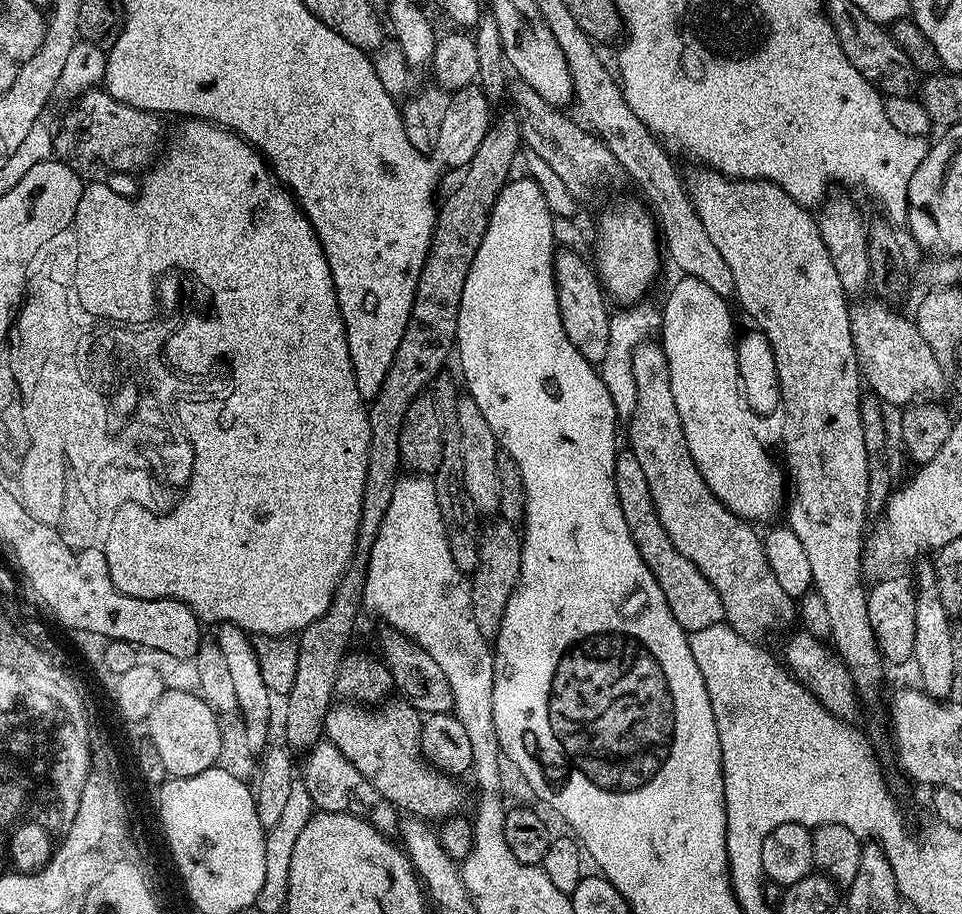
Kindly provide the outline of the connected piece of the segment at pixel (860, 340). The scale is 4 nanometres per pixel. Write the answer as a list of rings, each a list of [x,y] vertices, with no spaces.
[[[879,298],[871,299],[864,300],[861,304],[853,303],[848,314],[856,358],[860,361],[860,371],[863,379],[866,381],[867,387],[869,384],[873,388],[869,389],[885,405],[900,404],[899,406],[907,406],[917,402],[939,401],[944,388],[946,389],[944,371],[942,370],[942,366],[938,366],[938,360],[934,358],[930,346],[926,346],[926,338],[922,338],[915,319],[908,317],[907,320],[906,317],[899,316],[892,309],[892,306],[889,306],[885,301]]]

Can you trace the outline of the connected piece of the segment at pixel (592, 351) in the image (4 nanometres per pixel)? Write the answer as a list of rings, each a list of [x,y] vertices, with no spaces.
[[[557,251],[552,257],[552,277],[556,279],[556,297],[562,318],[562,330],[566,330],[566,338],[570,338],[574,350],[578,350],[582,358],[596,366],[606,354],[610,338],[610,309],[604,305],[605,293],[595,267],[583,259],[585,257],[578,252]]]

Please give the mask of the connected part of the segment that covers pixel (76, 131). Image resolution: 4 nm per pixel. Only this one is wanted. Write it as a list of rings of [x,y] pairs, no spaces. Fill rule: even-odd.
[[[89,90],[73,104],[76,105],[64,116],[64,125],[55,133],[54,152],[59,159],[69,164],[76,172],[87,174],[91,168],[105,168],[108,172],[138,171],[139,173],[157,159],[161,151],[160,124],[156,121],[159,119],[153,113],[139,112],[137,108],[131,108],[129,104],[118,102],[106,90]]]

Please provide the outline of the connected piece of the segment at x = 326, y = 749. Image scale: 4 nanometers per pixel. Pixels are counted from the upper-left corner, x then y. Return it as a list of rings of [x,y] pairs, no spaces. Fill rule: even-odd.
[[[316,742],[307,749],[308,757],[304,760],[304,777],[302,783],[304,789],[310,794],[313,805],[321,812],[361,812],[368,823],[374,825],[378,831],[385,834],[392,834],[399,829],[401,815],[396,805],[391,804],[338,750],[338,746],[327,742]],[[312,748],[312,749],[311,749]],[[361,808],[361,809],[360,809]]]

